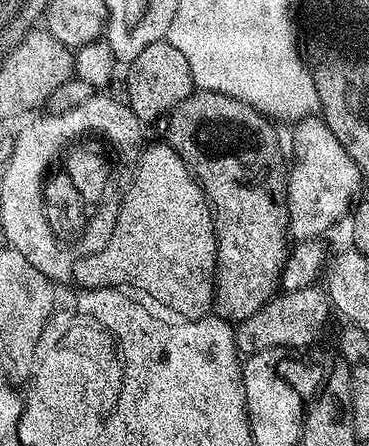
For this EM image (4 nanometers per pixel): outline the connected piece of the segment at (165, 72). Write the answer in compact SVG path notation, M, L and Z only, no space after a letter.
M160 41L141 49L141 53L137 53L137 57L126 71L125 102L133 109L133 113L143 125L150 119L162 120L178 103L185 101L191 96L191 92L196 90L189 64L182 53L178 49L173 49L173 45L168 41Z

